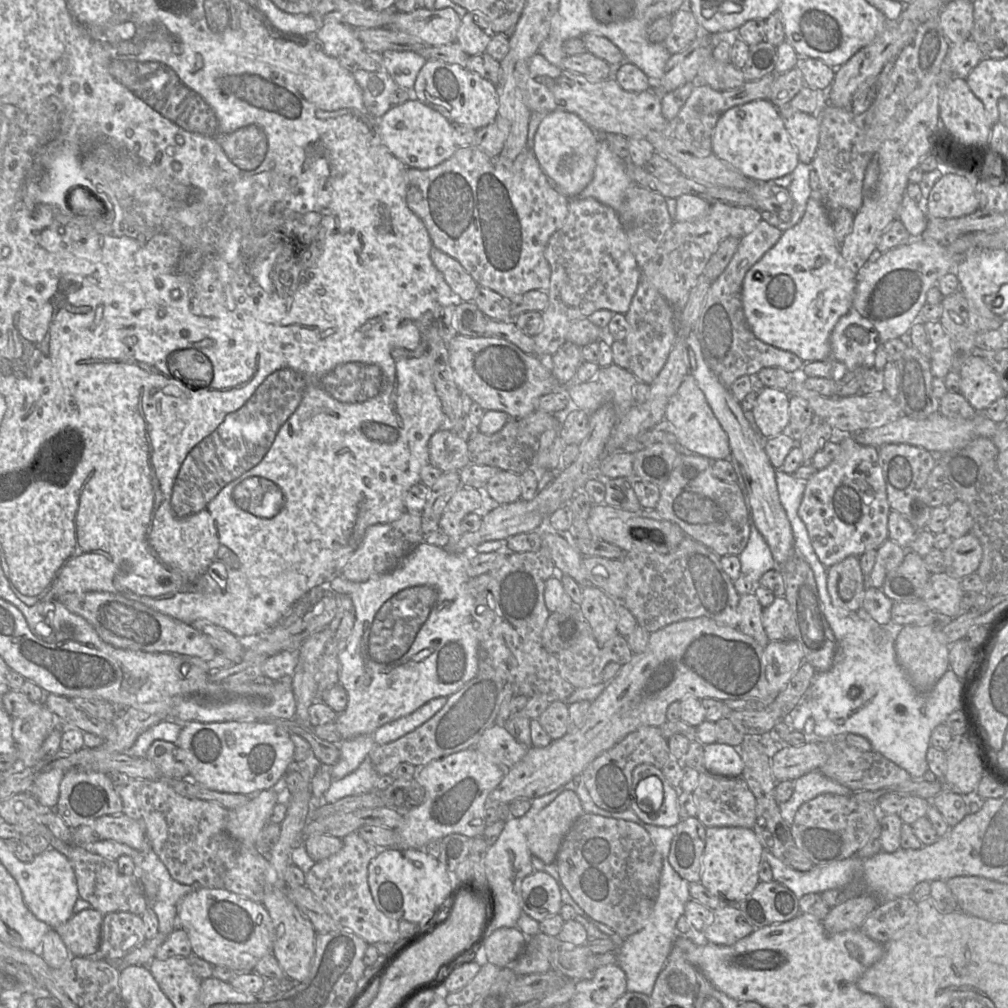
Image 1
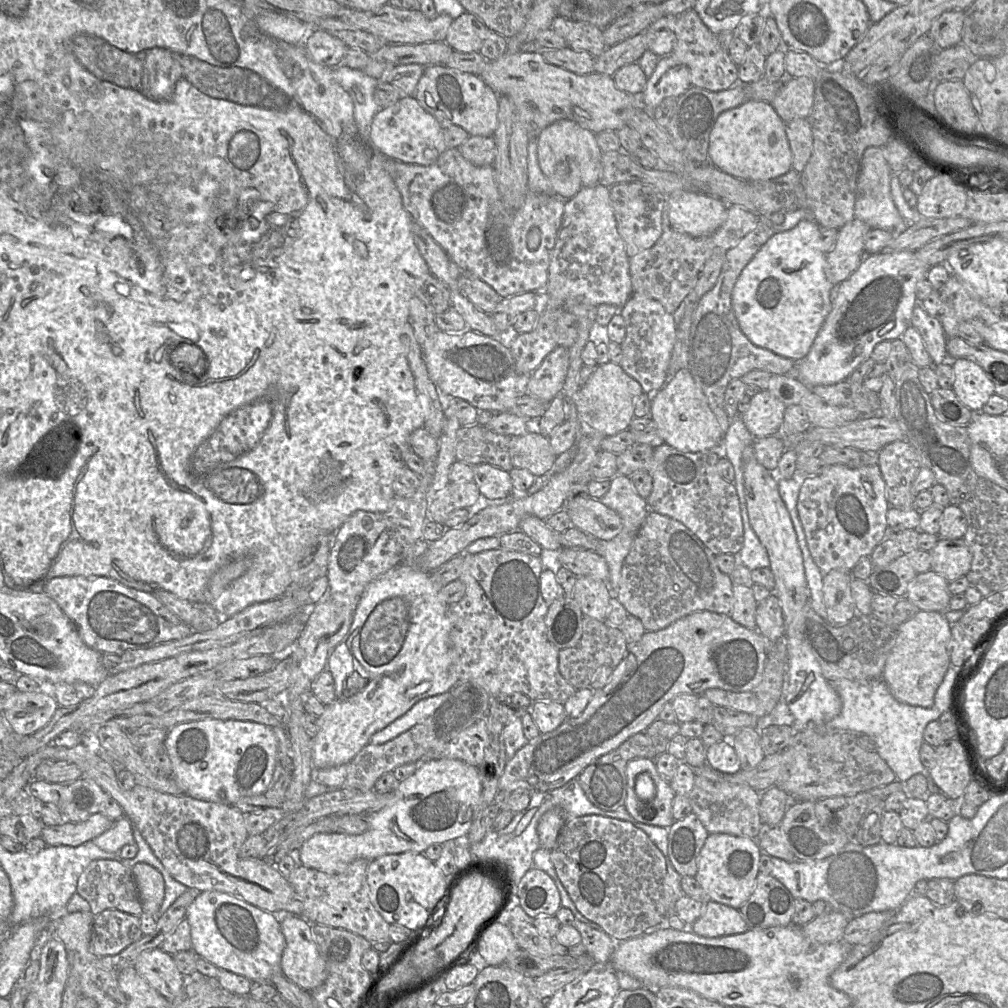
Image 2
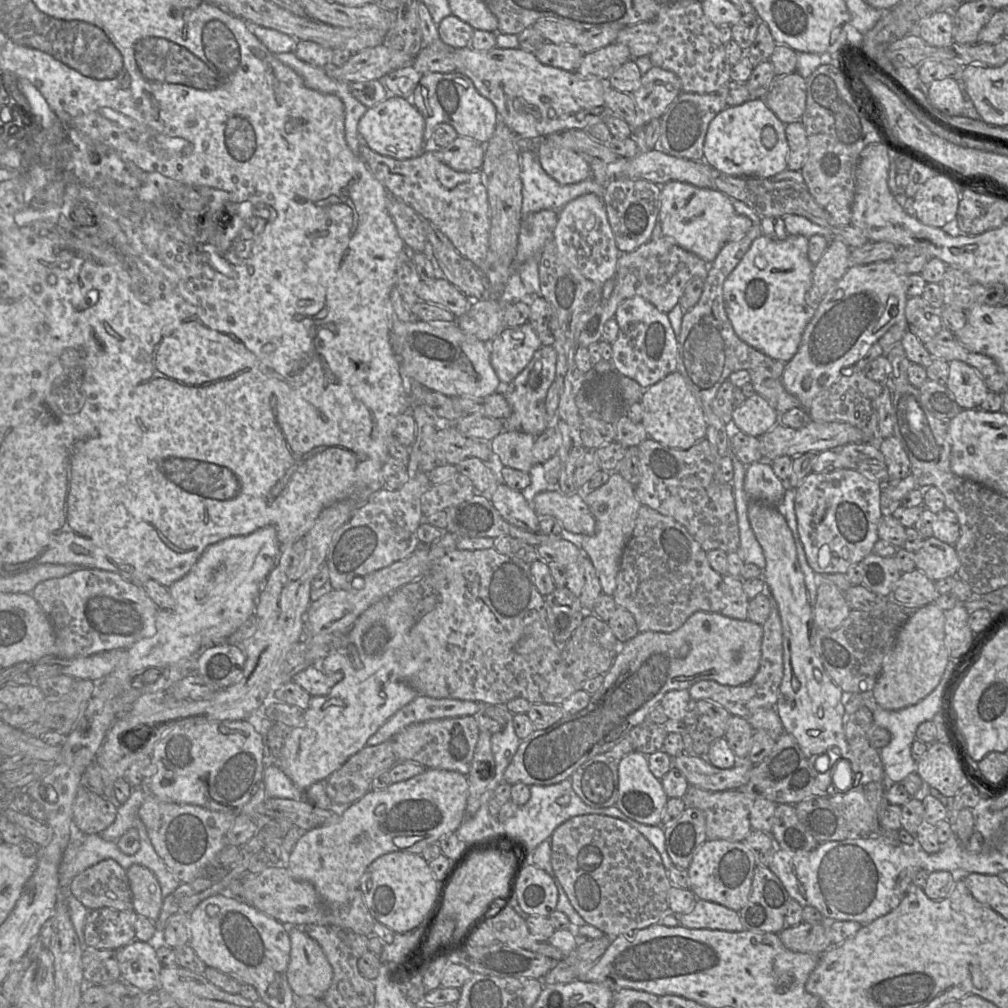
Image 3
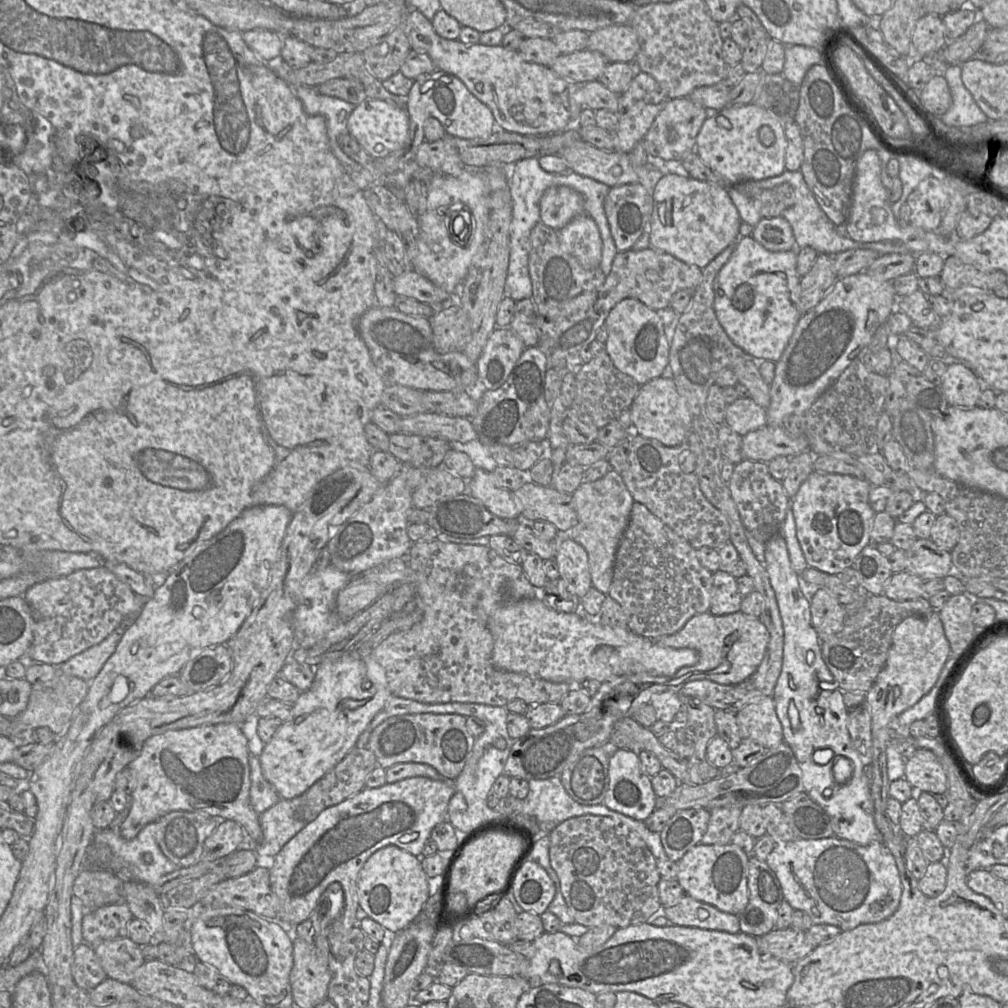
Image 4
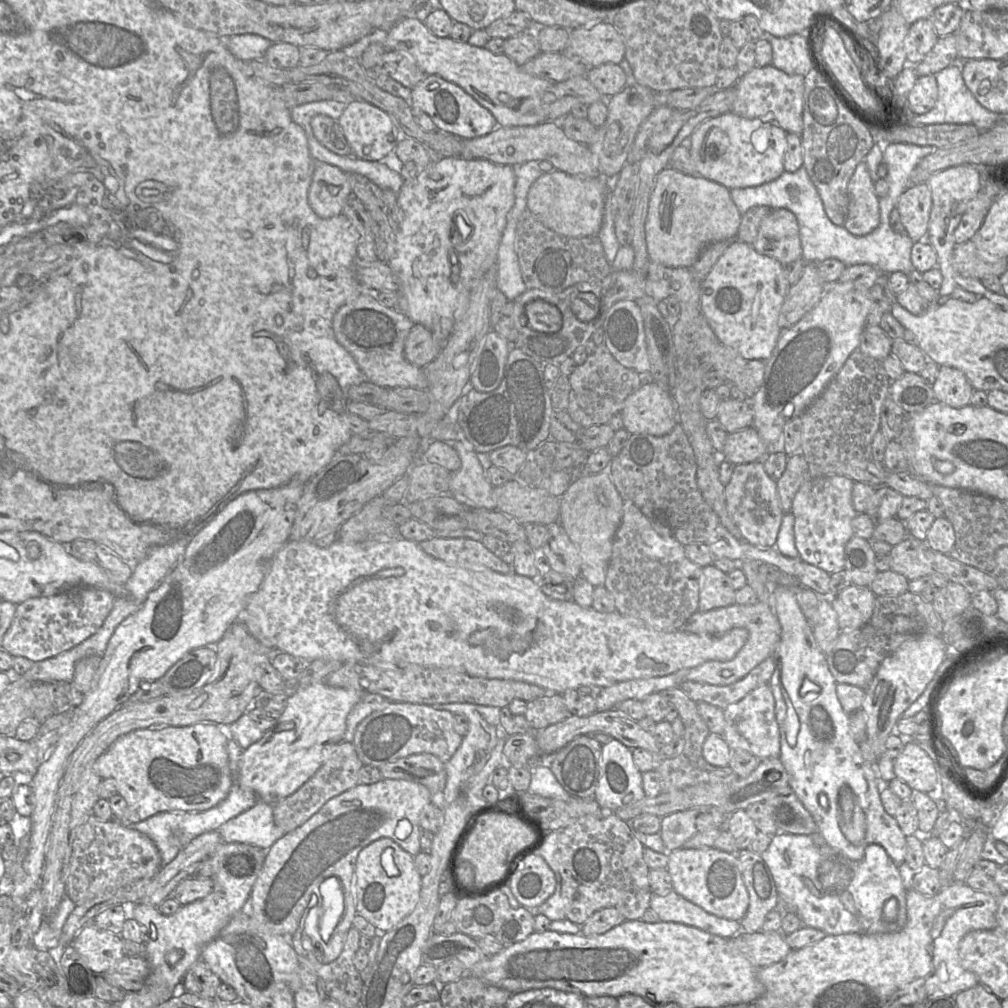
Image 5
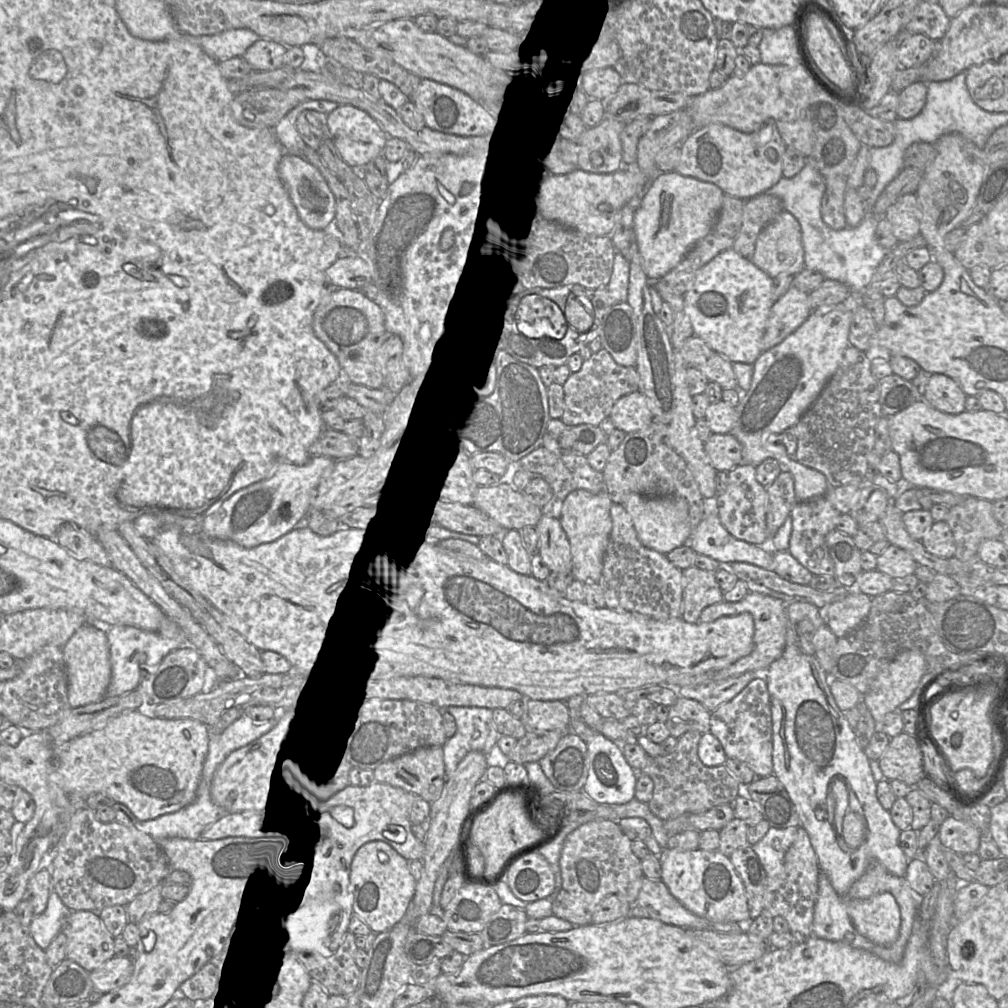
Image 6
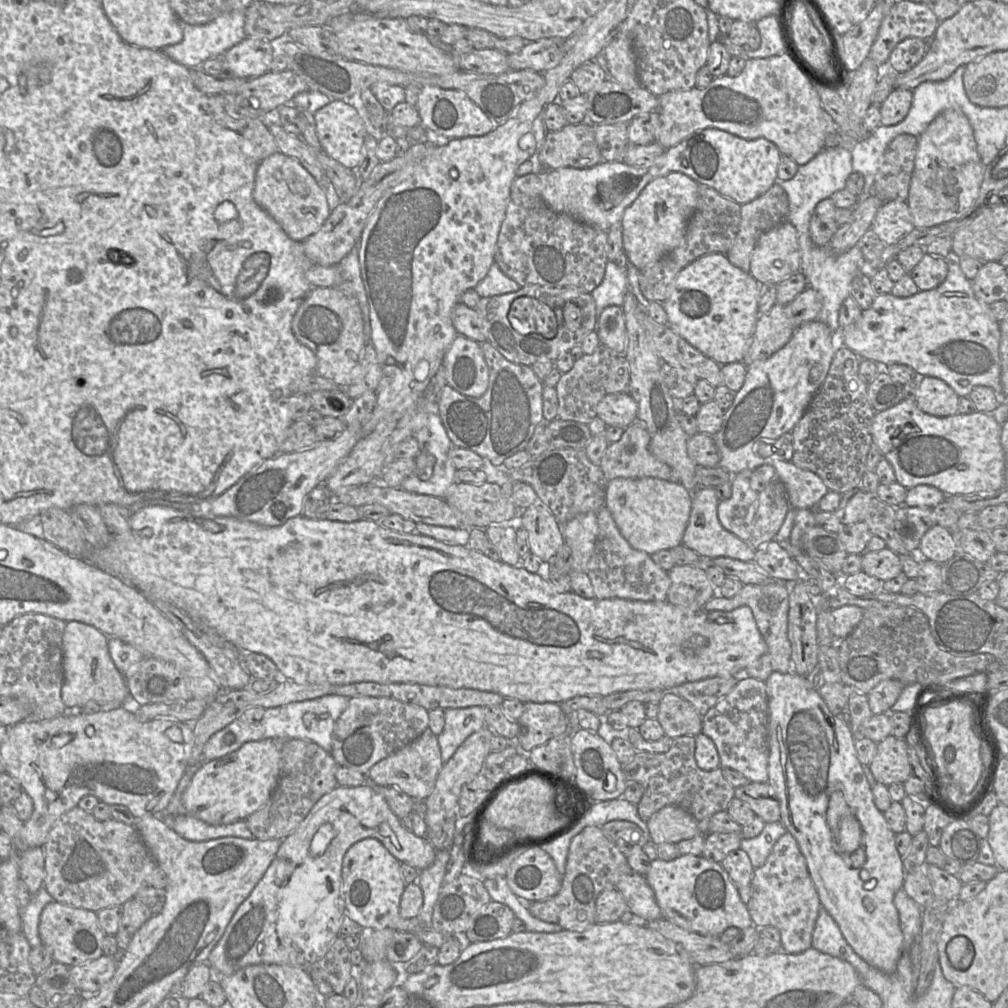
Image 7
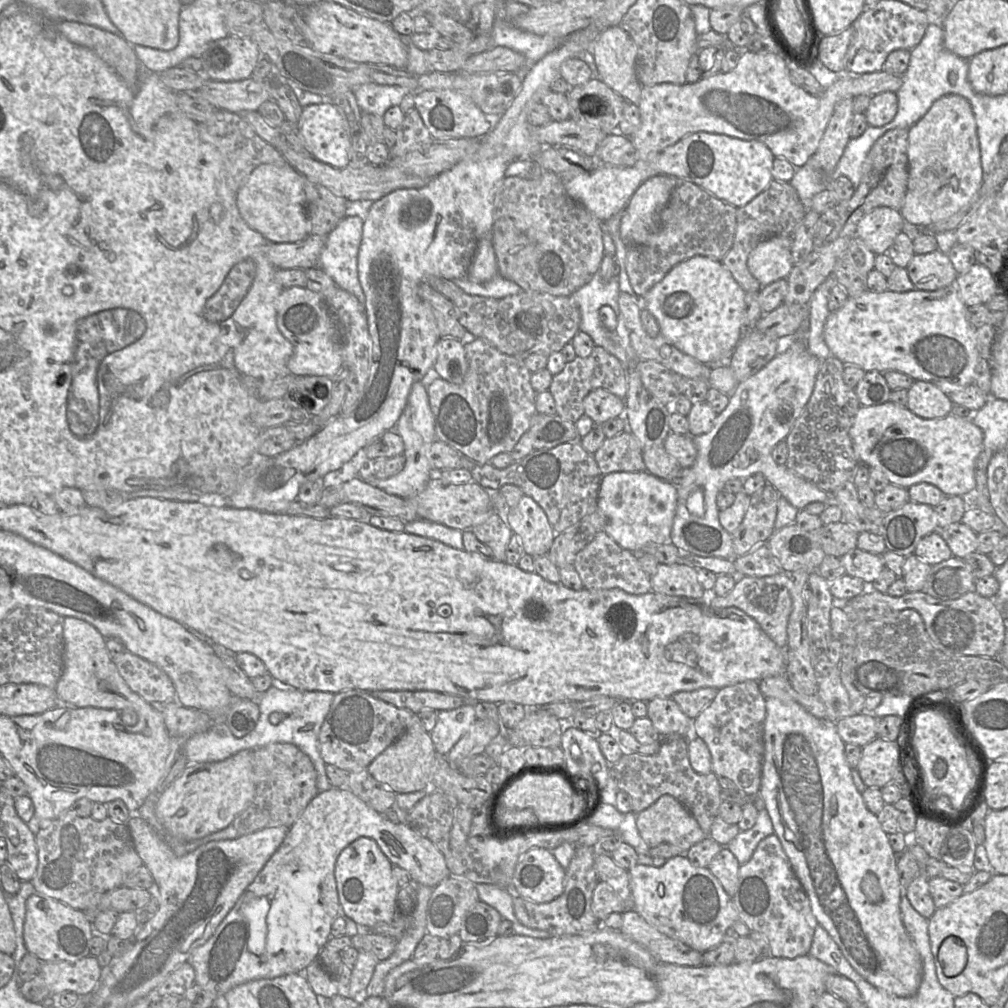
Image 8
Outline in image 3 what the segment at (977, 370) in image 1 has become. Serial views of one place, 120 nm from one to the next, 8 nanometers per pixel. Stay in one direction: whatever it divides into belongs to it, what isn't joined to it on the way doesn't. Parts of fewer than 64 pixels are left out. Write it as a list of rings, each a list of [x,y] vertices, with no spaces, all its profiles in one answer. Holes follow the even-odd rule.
[[[958,360],[949,362],[949,375],[945,386],[962,409],[979,408],[989,392],[978,371]]]

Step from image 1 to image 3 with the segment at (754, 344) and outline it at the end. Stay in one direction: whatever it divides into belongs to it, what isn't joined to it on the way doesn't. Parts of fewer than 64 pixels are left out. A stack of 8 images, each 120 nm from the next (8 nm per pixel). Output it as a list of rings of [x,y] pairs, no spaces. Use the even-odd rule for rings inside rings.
[[[753,224],[741,239],[725,243],[715,260],[709,263],[702,295],[693,308],[684,312],[681,332],[677,336],[677,371],[684,377],[703,409],[707,425],[705,439],[720,458],[730,455],[730,445],[726,424],[712,410],[712,401],[719,387],[735,371],[769,368],[775,361],[737,336],[728,317],[723,295],[725,280],[747,253],[753,241],[761,235],[761,226]]]

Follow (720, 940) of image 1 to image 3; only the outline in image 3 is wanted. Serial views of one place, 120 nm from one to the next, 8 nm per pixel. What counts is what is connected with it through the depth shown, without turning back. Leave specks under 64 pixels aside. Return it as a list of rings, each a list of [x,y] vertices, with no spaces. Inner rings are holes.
[[[698,899],[689,913],[677,916],[680,925],[686,928],[730,932],[745,930],[738,911],[712,901]]]

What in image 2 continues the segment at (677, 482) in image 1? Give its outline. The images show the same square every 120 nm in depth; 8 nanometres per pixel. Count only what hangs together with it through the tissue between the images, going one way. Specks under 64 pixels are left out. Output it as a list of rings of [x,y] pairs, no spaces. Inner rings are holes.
[[[668,444],[653,448],[653,479],[651,494],[646,499],[649,510],[673,518],[694,533],[715,556],[736,555],[743,547],[744,528],[740,513],[740,503],[734,483],[727,482],[718,470],[720,450],[703,452],[683,452]]]

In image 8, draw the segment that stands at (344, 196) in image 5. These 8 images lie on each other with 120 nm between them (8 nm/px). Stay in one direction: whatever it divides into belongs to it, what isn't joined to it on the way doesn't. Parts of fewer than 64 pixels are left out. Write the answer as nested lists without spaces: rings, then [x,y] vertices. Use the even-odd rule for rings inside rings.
[[[289,163],[284,166],[261,164],[239,188],[236,204],[242,219],[271,243],[294,243],[311,235],[306,212],[305,177]]]

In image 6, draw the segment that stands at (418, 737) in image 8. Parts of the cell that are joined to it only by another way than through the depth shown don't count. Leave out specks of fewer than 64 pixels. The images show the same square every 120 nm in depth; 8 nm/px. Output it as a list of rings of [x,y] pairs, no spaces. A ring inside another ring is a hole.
[[[443,747],[418,748],[384,762],[374,769],[374,778],[376,782],[404,789],[432,803],[440,797],[446,783]]]

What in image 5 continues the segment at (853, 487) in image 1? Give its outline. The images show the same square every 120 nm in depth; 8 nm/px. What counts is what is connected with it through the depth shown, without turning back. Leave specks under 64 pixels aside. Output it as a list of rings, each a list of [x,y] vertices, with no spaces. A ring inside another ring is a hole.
[[[843,475],[808,478],[794,496],[794,539],[800,559],[829,574],[844,569],[846,543],[854,536],[852,520],[858,514],[852,504],[854,481]]]

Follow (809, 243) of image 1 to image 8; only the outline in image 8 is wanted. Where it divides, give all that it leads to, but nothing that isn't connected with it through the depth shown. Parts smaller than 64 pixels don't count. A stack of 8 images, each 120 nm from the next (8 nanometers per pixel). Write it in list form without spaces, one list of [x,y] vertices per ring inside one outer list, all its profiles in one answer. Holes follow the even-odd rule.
[[[693,256],[675,265],[666,276],[655,284],[642,298],[645,307],[657,319],[660,333],[681,352],[701,363],[712,363],[731,355],[744,332],[742,313],[746,292],[733,278],[721,261],[706,256]]]

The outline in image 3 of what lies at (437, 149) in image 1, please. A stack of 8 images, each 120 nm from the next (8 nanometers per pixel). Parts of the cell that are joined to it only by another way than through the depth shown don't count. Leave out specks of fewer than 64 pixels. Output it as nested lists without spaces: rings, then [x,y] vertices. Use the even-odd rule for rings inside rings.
[[[393,95],[368,108],[358,122],[358,132],[364,144],[381,155],[399,160],[416,158],[425,151],[424,130],[424,117],[411,99]]]

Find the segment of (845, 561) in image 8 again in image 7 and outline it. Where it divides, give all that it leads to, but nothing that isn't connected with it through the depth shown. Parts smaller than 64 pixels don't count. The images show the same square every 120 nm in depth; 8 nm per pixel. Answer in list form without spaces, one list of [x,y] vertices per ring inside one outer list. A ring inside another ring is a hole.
[[[889,548],[880,551],[865,551],[862,555],[862,571],[881,581],[897,577],[902,571],[900,555]]]

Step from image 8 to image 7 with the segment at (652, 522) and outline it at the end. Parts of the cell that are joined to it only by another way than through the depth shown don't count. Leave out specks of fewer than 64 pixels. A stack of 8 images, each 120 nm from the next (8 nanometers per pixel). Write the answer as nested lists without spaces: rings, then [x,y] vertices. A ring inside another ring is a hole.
[[[654,477],[643,478],[614,478],[607,482],[606,486],[606,500],[605,507],[611,512],[611,515],[621,533],[621,535],[627,540],[627,542],[634,548],[640,551],[644,551],[649,555],[652,555],[661,550],[670,550],[682,544],[683,535],[687,527],[689,516],[691,513],[692,493],[687,490],[681,483],[671,482]]]

